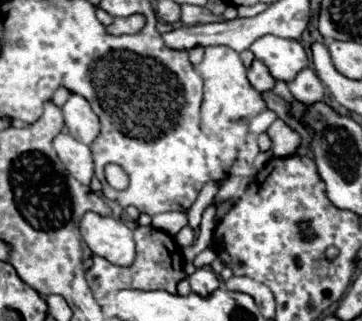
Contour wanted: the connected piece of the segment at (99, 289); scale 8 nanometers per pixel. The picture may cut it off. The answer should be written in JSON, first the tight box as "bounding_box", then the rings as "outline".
{"bounding_box":[86,226,188,300],"outline":[[[138,226],[134,230],[134,240],[136,260],[130,266],[116,266],[100,256],[92,256],[94,264],[86,272],[86,282],[96,300],[104,300],[110,292],[118,290],[166,290],[170,294],[178,294],[178,282],[186,280],[188,276],[184,272],[184,258],[180,246],[174,242],[174,238],[152,226]]]}

